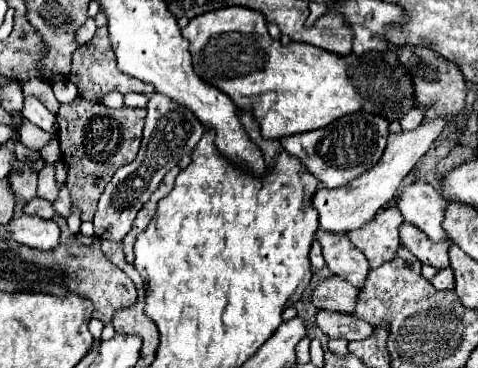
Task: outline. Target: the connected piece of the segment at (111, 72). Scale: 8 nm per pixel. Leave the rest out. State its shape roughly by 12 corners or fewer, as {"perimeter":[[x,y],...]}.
{"perimeter":[[108,25],[72,57],[68,79],[78,95],[152,93],[118,71]]}

